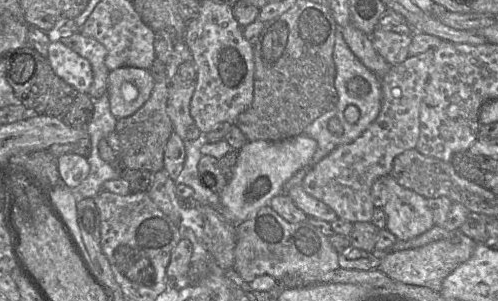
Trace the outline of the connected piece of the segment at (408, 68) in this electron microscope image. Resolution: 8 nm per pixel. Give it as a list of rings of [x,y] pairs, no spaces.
[[[427,50],[392,65],[381,78],[381,109],[377,118],[357,139],[334,148],[305,175],[301,184],[303,189],[332,208],[339,219],[351,223],[371,222],[375,209],[372,184],[390,174],[396,156],[416,147],[420,133],[420,105],[433,56],[433,50]]]

